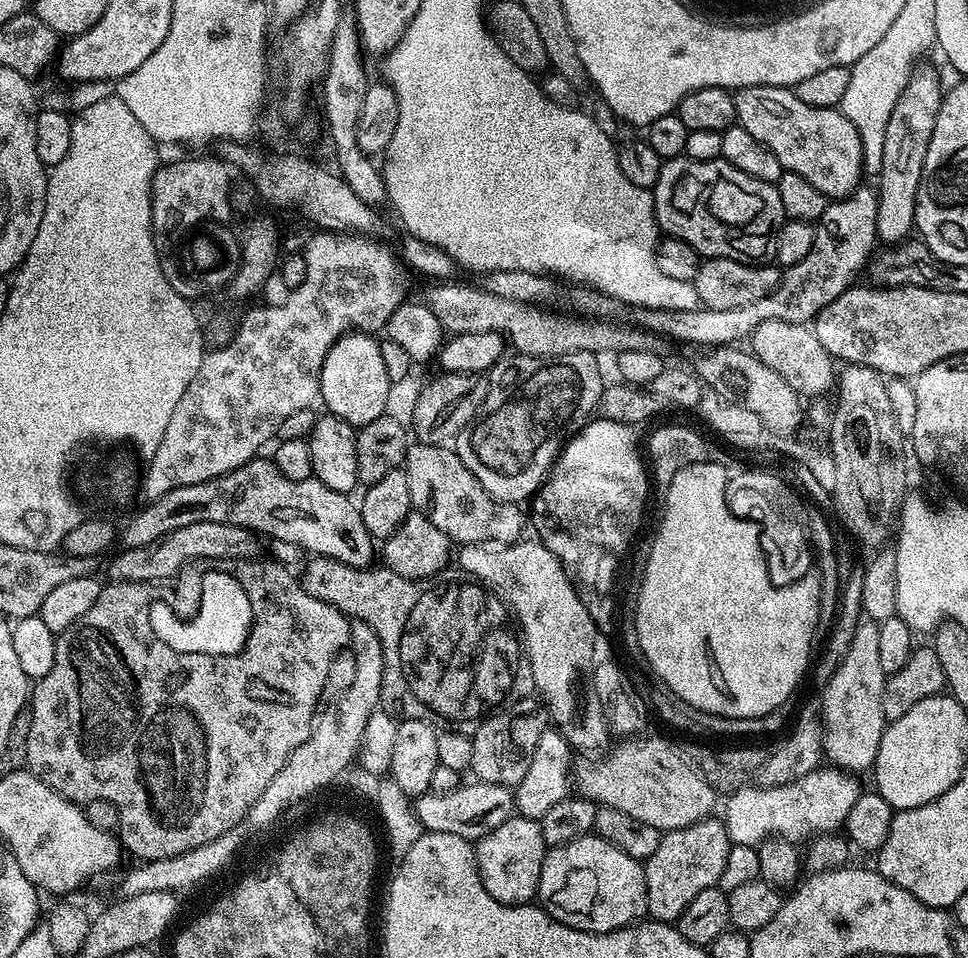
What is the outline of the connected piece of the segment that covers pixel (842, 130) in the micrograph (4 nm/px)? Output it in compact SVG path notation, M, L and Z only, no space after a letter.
M769 84L741 88L735 93L735 97L739 127L750 130L750 134L754 134L754 138L758 138L762 146L769 148L784 171L806 178L806 182L812 183L832 200L843 200L861 187L862 177L865 175L862 138L858 138L854 122L850 122L850 118L846 118L839 108L806 106L806 102L802 102L802 98L798 98L791 87L775 88Z

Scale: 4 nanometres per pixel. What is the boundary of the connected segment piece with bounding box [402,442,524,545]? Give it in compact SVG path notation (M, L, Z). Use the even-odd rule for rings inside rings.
M423 442L413 443L408 450L408 459L404 461L402 467L408 473L413 509L426 510L426 514L434 522L434 526L438 526L438 530L442 530L442 534L446 534L457 545L491 545L493 542L502 545L521 539L520 527L523 526L524 520L520 517L519 510L516 509L519 507L512 502L494 499L482 486L482 482L478 482L478 478L474 478L474 474L470 474L470 470L466 470L462 458L451 447Z

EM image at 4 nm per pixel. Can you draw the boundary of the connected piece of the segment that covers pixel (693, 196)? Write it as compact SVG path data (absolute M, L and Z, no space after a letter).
M677 158L661 163L654 199L659 231L665 237L686 242L695 252L700 253L701 257L730 258L743 264L766 264L775 261L780 227L786 223L782 198L778 198L776 185L750 178L750 174L742 174L742 170L730 166L722 158L710 162Z

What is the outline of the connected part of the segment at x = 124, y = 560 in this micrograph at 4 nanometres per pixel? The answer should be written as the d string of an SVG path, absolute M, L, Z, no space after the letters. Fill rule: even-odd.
M190 522L190 526L178 526L178 530L170 530L170 534L166 534L159 542L150 542L150 546L138 546L137 548L117 551L111 557L113 560L108 564L108 572L112 575L109 577L113 581L150 582L151 580L167 580L168 577L176 575L189 562L215 562L218 560L235 562L235 560L244 560L247 556L255 554L256 540L258 540L257 533L250 528L230 526L222 522Z

